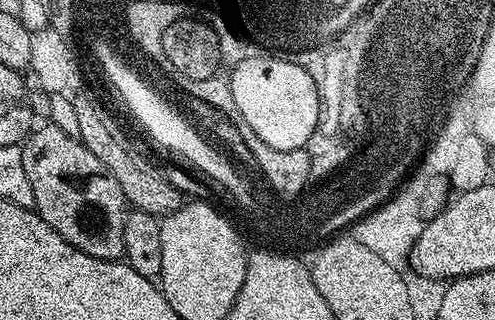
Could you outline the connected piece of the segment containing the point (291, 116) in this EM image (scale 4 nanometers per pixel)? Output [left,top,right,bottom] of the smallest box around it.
[231,57,319,148]

